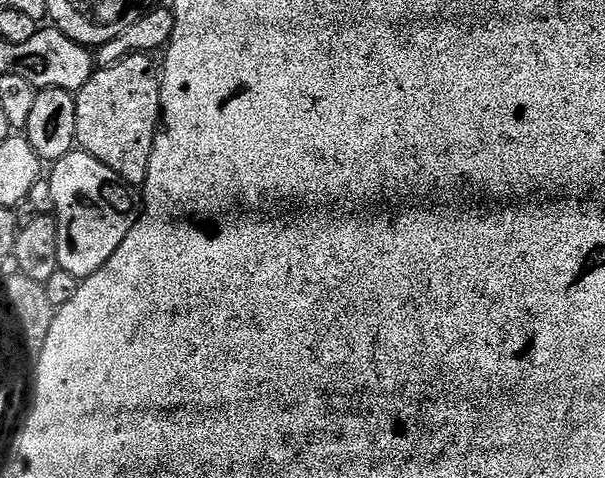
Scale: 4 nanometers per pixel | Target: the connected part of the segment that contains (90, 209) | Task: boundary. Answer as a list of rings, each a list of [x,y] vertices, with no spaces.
[[[69,152],[54,162],[52,169],[55,170],[49,174],[49,180],[55,204],[59,267],[69,271],[69,275],[86,279],[105,267],[117,247],[125,243],[125,235],[135,225],[137,201],[131,198],[132,190],[117,174],[88,153]]]

